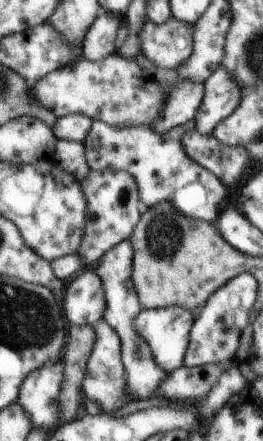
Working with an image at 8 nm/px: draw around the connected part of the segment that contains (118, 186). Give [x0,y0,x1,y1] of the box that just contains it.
[76,169,144,268]

